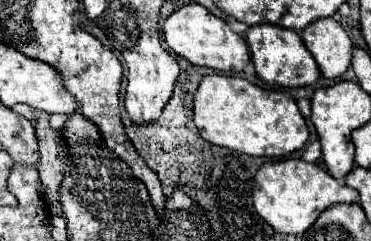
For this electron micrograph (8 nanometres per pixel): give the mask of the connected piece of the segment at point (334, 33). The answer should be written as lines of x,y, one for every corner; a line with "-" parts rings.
333,17
319,19
303,29
303,43
315,57
321,75
327,79
341,77
353,59
353,43
343,25

